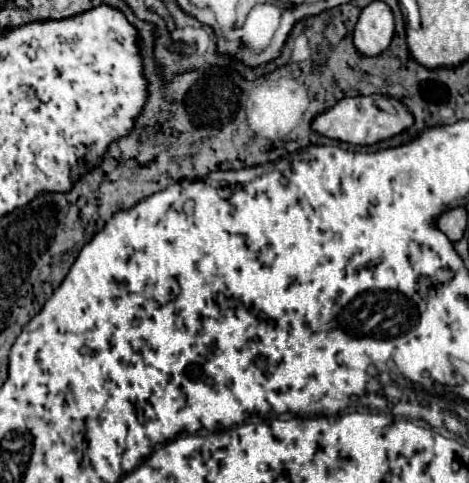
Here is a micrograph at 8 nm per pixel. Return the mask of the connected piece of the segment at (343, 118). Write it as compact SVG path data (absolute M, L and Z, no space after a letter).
M372 94L372 96L356 96L356 98L338 100L332 108L328 108L326 112L318 114L312 120L312 130L322 136L350 142L350 144L374 144L394 134L400 134L412 124L414 124L414 118L400 100Z

